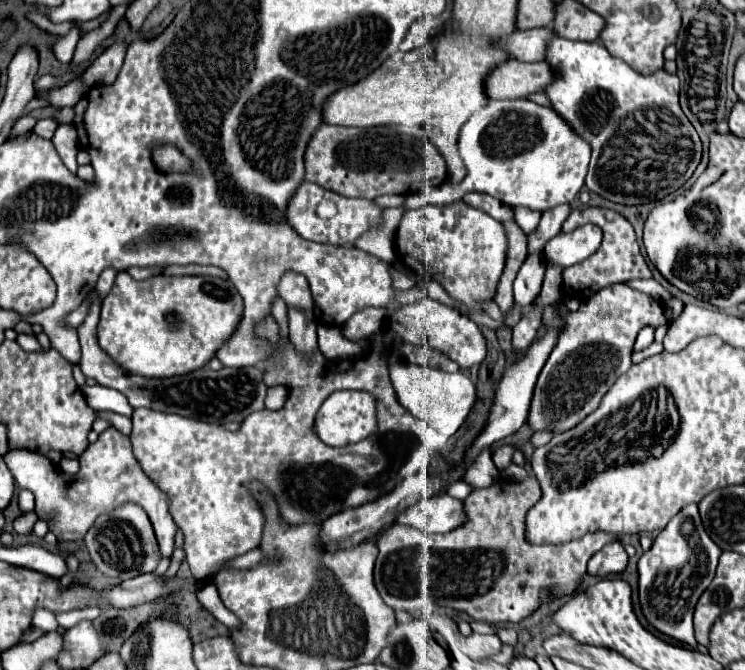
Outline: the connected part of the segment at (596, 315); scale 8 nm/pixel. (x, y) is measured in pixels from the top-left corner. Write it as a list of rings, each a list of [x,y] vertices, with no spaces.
[[[626,284],[598,290],[598,294],[582,300],[578,312],[566,310],[560,302],[560,316],[564,318],[562,334],[538,376],[528,410],[528,424],[534,432],[566,432],[592,414],[600,406],[604,394],[614,386],[618,372],[628,370],[628,350],[624,350],[626,338],[634,340],[640,328],[648,324],[666,324],[662,302]]]

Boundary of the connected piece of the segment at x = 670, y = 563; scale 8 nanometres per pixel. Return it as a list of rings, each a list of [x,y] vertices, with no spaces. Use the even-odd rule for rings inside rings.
[[[696,504],[682,508],[668,522],[668,526],[656,536],[652,548],[644,552],[638,560],[640,608],[644,618],[656,632],[672,640],[678,640],[690,648],[696,648],[694,630],[692,630],[694,606],[700,594],[712,582],[720,554],[722,550],[710,540],[710,536],[706,534],[700,522]]]

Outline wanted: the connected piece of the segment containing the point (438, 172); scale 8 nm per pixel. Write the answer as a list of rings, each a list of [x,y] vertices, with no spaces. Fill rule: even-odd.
[[[322,124],[310,138],[304,154],[304,180],[324,186],[342,196],[374,200],[384,194],[414,194],[446,180],[446,164],[428,138],[402,134],[398,126],[340,128]],[[428,162],[432,170],[428,172]]]

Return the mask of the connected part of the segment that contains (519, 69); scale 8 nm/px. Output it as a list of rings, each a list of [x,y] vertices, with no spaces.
[[[500,62],[484,80],[484,92],[490,100],[502,98],[526,98],[532,92],[540,92],[552,78],[552,70],[546,62]]]

